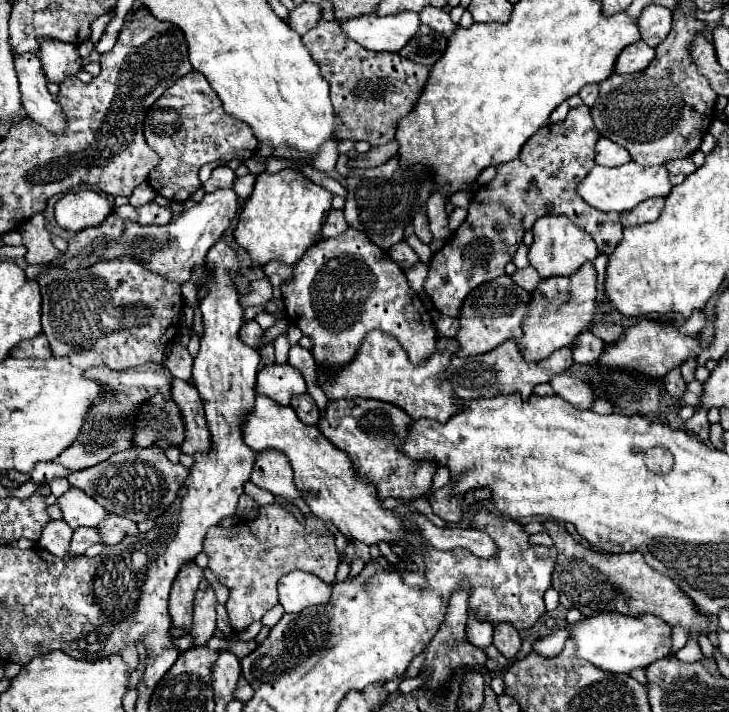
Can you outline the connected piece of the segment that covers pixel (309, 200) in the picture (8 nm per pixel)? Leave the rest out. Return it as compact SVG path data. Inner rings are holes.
M284 169L280 173L260 173L252 195L240 213L234 237L240 247L244 247L254 263L282 261L294 265L310 245L320 237L322 223L332 209L332 193L324 187L312 183L306 175L296 169Z

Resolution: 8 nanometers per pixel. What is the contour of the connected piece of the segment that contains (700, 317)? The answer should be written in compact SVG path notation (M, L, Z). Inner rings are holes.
M696 311L696 313L692 313L690 315L690 319L682 325L682 333L688 333L688 335L694 335L694 333L698 333L704 325L706 325L706 321L708 321L708 317L706 317L706 313L704 311Z

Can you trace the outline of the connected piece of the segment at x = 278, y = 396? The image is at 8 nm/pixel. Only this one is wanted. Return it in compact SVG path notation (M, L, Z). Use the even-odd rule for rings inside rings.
M268 365L258 373L258 393L268 395L270 399L276 399L280 405L288 405L294 395L300 395L306 391L306 383L302 375L286 365Z

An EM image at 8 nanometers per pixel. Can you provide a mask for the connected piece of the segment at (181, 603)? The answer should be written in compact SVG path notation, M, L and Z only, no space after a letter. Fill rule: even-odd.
M194 563L188 569L180 569L180 577L176 577L170 593L170 617L176 629L182 629L190 635L192 617L194 617L194 595L198 591L198 583L202 579L202 569Z

